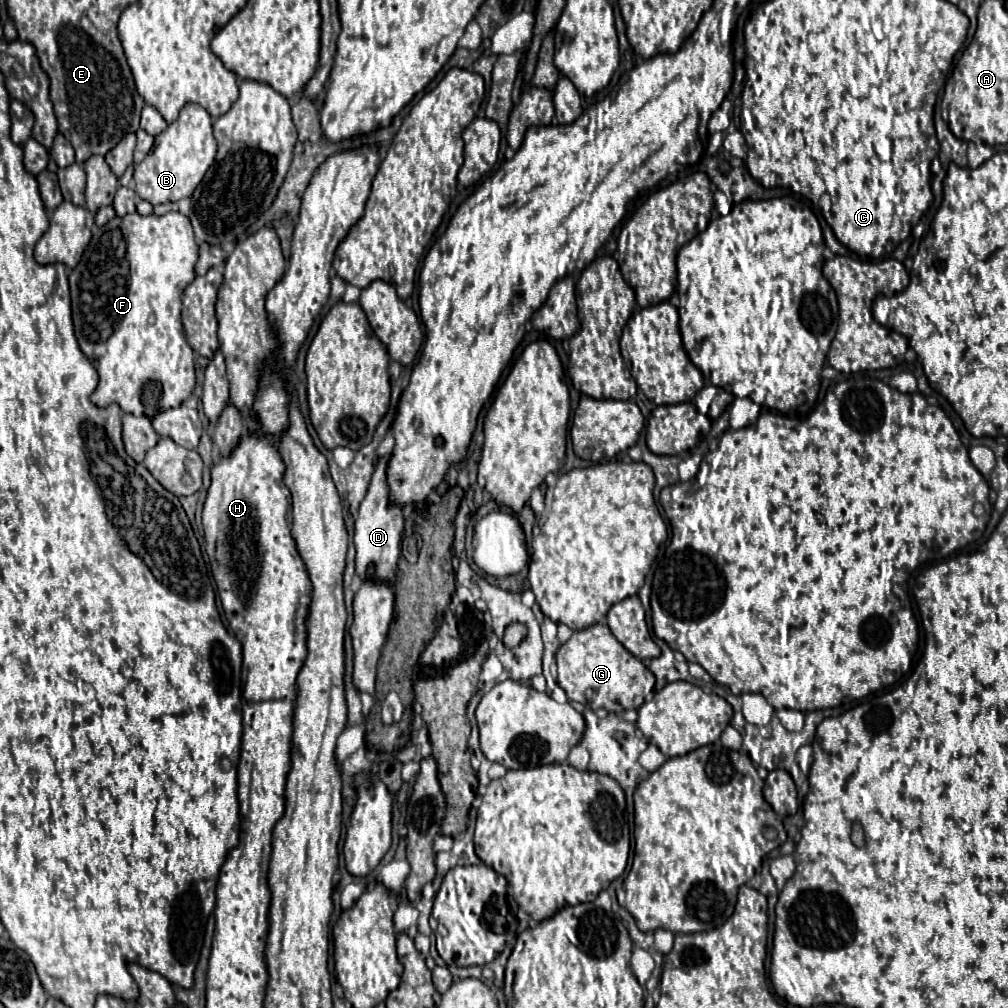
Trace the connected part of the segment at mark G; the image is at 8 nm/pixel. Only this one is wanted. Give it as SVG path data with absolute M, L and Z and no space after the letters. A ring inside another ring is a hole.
M592 625L574 631L556 651L556 663L558 685L566 691L568 699L584 703L594 711L606 709L608 713L622 713L626 709L638 709L646 695L654 691L654 673L626 651L606 625Z

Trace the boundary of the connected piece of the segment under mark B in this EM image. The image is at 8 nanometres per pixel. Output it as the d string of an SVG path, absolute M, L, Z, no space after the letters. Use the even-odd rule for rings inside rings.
M186 103L180 109L178 119L156 137L154 147L152 151L148 151L144 161L134 167L136 193L152 205L190 197L196 189L196 183L200 183L208 167L214 163L214 157L216 141L212 135L212 117L204 107L196 103Z

